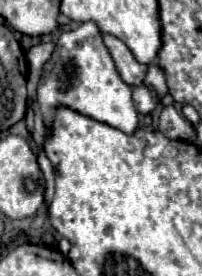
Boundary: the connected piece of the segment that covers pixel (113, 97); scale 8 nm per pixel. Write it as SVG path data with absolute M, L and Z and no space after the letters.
M82 22L76 30L64 32L58 38L56 50L46 62L38 82L38 104L46 126L52 124L56 106L68 106L112 128L120 128L126 134L132 134L138 126L132 88L118 76L114 60L102 42L102 32L94 22Z

